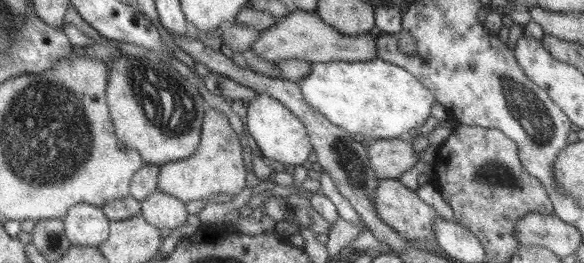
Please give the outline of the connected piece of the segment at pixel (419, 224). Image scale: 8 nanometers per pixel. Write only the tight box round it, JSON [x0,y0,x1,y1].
[373,178,441,241]

